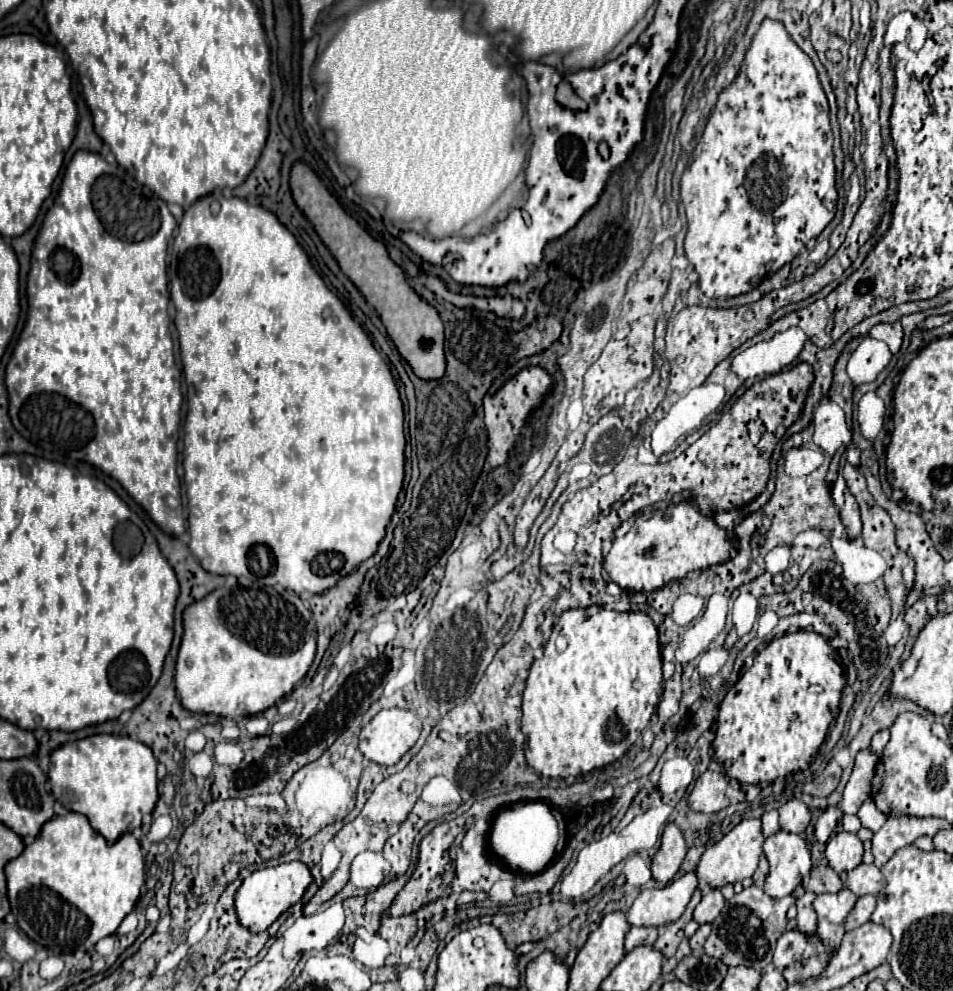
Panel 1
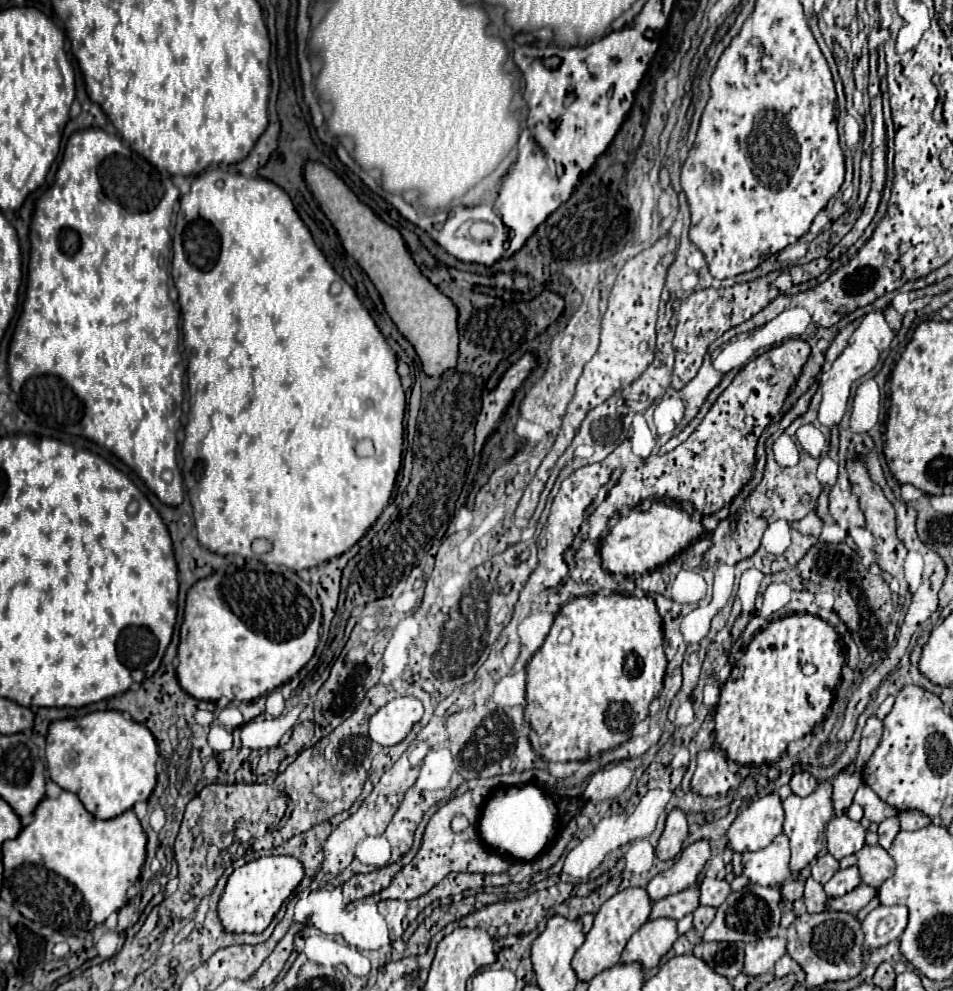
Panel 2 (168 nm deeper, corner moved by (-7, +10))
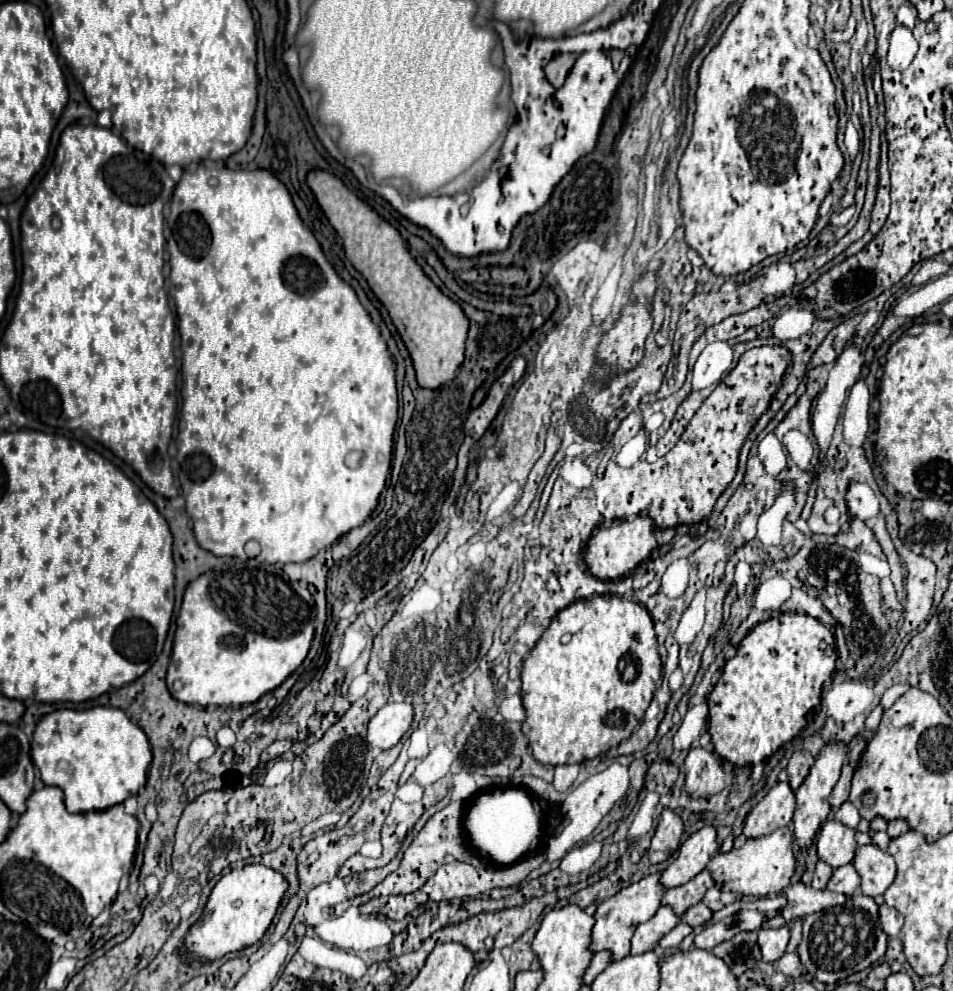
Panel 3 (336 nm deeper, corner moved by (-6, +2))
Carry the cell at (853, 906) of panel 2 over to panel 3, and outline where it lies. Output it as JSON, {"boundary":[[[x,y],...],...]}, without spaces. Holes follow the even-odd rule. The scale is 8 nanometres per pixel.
{"boundary":[[[801,881],[789,885],[787,891],[785,891],[785,897],[787,897],[787,905],[779,911],[779,915],[785,921],[823,911],[827,907],[843,905],[847,901],[847,895],[839,895],[839,893],[833,893],[833,891],[827,891],[827,889],[817,891],[809,885],[803,885]]]}

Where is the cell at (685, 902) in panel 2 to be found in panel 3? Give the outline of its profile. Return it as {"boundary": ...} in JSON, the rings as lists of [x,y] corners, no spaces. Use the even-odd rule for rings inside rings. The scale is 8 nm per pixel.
{"boundary":[[[703,869],[695,879],[687,881],[687,883],[683,883],[683,885],[679,885],[679,887],[667,889],[661,903],[663,903],[663,905],[671,905],[677,915],[683,915],[685,909],[689,909],[691,905],[699,903],[699,901],[703,899],[705,891],[713,886],[714,881],[711,879],[709,871]]]}

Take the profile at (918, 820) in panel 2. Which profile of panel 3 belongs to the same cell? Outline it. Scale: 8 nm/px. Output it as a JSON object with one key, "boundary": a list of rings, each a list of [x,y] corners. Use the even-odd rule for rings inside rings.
{"boundary":[[[895,819],[895,821],[891,821],[889,827],[887,827],[887,835],[889,835],[889,837],[899,837],[899,835],[903,835],[903,833],[907,833],[907,831],[909,831],[909,825],[907,825],[903,819]]]}

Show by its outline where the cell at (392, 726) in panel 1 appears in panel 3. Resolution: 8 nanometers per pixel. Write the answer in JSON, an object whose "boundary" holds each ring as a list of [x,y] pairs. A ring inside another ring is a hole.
{"boundary":[[[387,703],[369,721],[367,741],[379,749],[391,749],[411,727],[413,707],[409,703]]]}

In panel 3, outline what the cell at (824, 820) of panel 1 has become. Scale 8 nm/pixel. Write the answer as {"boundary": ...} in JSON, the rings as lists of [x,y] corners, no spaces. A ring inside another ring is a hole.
{"boundary":[[[845,763],[845,765],[843,765],[843,771],[841,771],[841,777],[839,777],[835,789],[833,789],[831,795],[829,795],[829,803],[831,803],[831,807],[839,809],[841,803],[847,801],[847,797],[849,797],[849,789],[851,789],[851,777],[853,777],[853,767],[851,767],[849,763]]]}

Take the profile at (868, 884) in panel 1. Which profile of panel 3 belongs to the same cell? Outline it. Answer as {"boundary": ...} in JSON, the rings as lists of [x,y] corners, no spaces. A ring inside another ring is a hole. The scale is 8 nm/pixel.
{"boundary":[[[873,843],[857,847],[853,865],[861,877],[863,895],[877,897],[885,893],[885,889],[895,879],[895,859],[887,851],[875,847]]]}

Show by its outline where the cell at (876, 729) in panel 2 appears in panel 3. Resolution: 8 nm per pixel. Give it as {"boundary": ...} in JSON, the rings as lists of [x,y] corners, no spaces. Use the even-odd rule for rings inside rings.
{"boundary":[[[877,705],[877,707],[869,713],[869,717],[867,717],[867,721],[865,721],[865,731],[863,731],[865,741],[869,741],[869,739],[873,737],[873,731],[877,729],[881,715],[883,715],[883,707],[881,707],[881,705]]]}

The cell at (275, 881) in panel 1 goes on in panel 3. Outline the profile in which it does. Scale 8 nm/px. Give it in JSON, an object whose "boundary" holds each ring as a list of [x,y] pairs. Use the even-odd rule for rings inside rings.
{"boundary":[[[245,865],[245,869],[235,869],[221,877],[213,887],[203,915],[195,921],[183,939],[179,953],[191,967],[201,967],[227,953],[235,953],[257,943],[269,929],[281,897],[287,891],[287,881],[283,875],[265,865]]]}

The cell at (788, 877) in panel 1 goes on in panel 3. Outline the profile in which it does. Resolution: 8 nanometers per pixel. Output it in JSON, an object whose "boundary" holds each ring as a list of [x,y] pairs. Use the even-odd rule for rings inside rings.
{"boundary":[[[835,741],[835,743],[827,743],[815,757],[813,765],[811,765],[811,771],[807,773],[807,779],[799,785],[799,789],[795,791],[797,795],[797,811],[793,815],[793,825],[795,825],[795,837],[797,837],[797,845],[801,845],[801,849],[809,849],[811,847],[811,841],[815,837],[815,833],[819,831],[821,823],[827,819],[829,811],[831,811],[831,805],[827,801],[827,797],[831,795],[837,779],[839,779],[839,773],[841,773],[841,767],[845,763],[845,757],[847,757],[847,751],[849,751],[849,745],[843,743],[843,741]]]}

